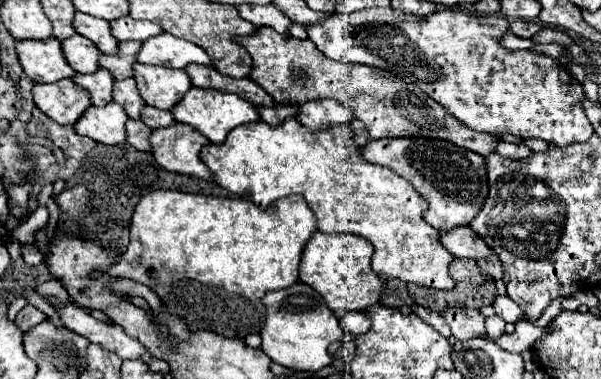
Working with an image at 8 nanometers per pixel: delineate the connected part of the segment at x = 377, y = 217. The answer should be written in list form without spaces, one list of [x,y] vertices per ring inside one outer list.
[[[286,119],[278,127],[270,127],[268,123],[258,121],[252,125],[240,125],[232,129],[224,145],[202,147],[200,157],[214,173],[214,179],[220,187],[228,189],[230,193],[242,199],[250,199],[260,209],[268,209],[278,199],[290,195],[302,195],[308,207],[316,213],[318,229],[322,233],[348,231],[368,239],[374,245],[372,269],[380,277],[384,275],[386,279],[400,279],[406,283],[412,281],[416,285],[444,289],[444,291],[456,287],[456,281],[452,281],[452,275],[448,273],[454,257],[440,245],[440,233],[434,231],[422,217],[424,209],[428,209],[428,203],[412,189],[412,185],[408,185],[408,181],[398,177],[390,169],[364,161],[362,151],[356,145],[352,129],[348,125],[336,125],[326,131],[312,133],[296,119]]]

